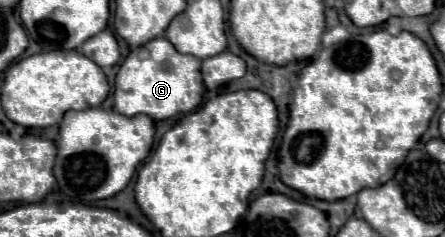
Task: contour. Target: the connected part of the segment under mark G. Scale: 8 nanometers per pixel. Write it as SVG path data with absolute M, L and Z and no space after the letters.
M154 38L122 62L114 84L114 110L124 116L146 114L154 122L186 114L202 104L204 82L200 74L200 58L180 54L164 38Z

